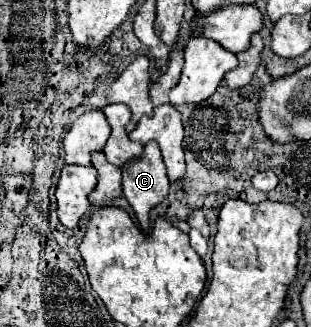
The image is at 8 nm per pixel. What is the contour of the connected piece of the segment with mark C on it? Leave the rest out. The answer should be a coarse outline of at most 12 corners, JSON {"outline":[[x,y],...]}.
{"outline":[[157,142],[123,166],[123,196],[143,230],[169,194]]}

